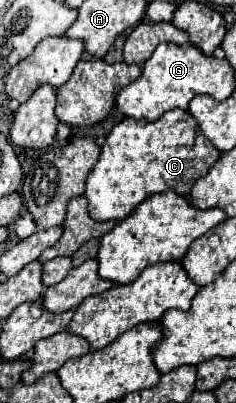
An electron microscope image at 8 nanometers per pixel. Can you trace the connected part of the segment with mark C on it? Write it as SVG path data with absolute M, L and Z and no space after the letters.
M172 109L150 123L126 117L112 127L100 149L98 163L86 177L88 213L94 221L122 221L154 193L172 189L176 195L186 197L204 171L216 163L218 155L220 151L202 135L188 111Z

